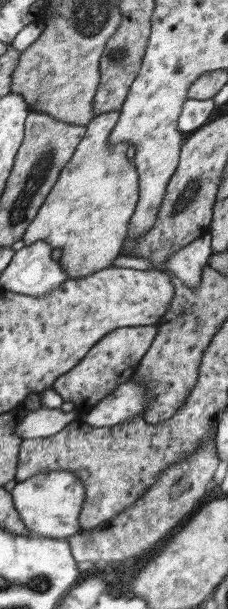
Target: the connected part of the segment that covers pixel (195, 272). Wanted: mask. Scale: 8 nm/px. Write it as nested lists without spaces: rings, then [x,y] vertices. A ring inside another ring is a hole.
[[[206,233],[185,248],[170,254],[170,259],[166,259],[166,268],[174,272],[186,286],[198,290],[202,282],[202,266],[208,264],[211,254],[211,237]]]

